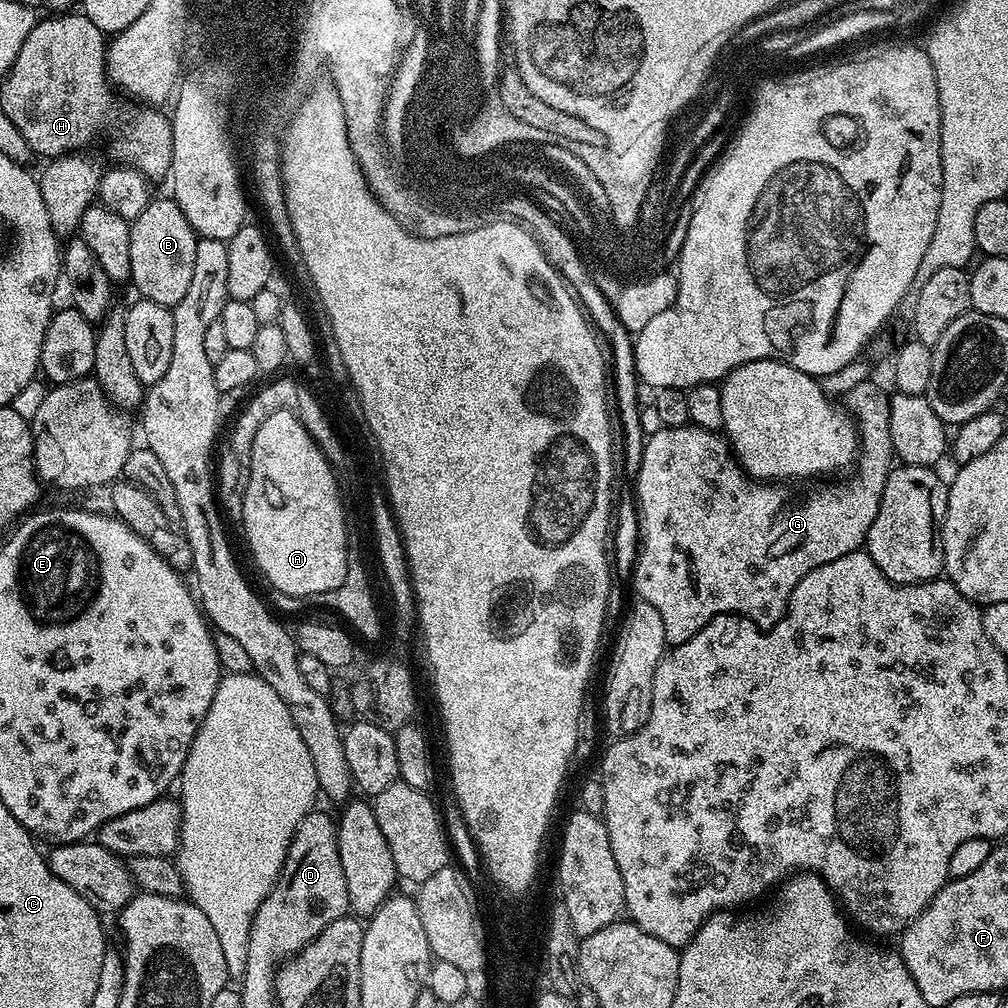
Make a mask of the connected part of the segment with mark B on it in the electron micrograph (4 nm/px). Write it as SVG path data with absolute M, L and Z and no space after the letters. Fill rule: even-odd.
M156 198L149 199L146 210L142 210L142 214L138 214L136 220L131 221L130 224L130 284L140 291L139 295L143 299L150 302L158 302L162 306L173 309L178 302L182 302L182 298L186 295L186 290L190 287L190 277L194 274L194 254L196 253L196 241L198 237L196 231L190 226L190 222L186 222L186 214L182 214L182 210L176 204L175 200L165 198L165 200L156 200Z

